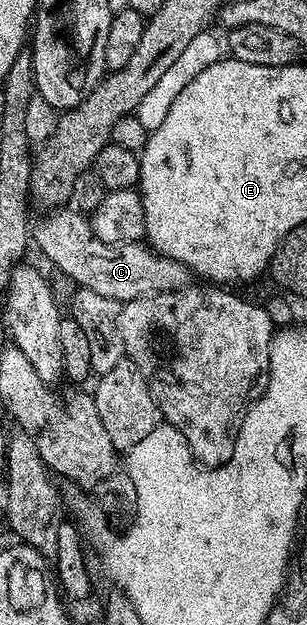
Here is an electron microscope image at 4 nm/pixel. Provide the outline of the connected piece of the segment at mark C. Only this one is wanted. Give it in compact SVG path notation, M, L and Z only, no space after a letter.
M54 209L32 227L32 243L46 254L50 263L55 263L74 285L92 289L112 297L118 303L127 303L140 297L159 295L169 291L179 291L192 283L192 272L188 265L172 261L172 257L160 255L145 242L109 243L100 241L90 228L89 218L75 209Z

